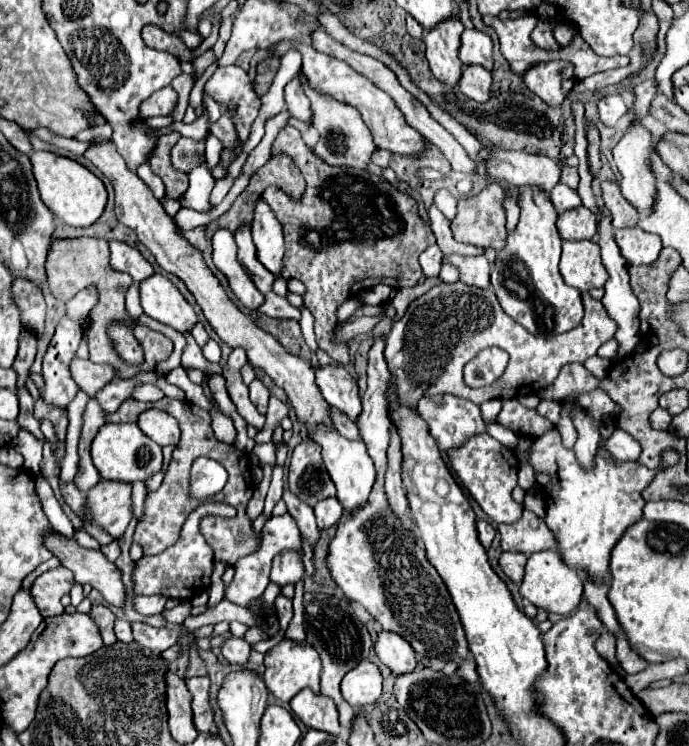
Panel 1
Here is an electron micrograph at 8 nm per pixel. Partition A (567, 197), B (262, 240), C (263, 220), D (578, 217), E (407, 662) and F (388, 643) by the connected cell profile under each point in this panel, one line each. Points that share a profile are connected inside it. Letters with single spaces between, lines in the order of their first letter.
A
B C
D
E F

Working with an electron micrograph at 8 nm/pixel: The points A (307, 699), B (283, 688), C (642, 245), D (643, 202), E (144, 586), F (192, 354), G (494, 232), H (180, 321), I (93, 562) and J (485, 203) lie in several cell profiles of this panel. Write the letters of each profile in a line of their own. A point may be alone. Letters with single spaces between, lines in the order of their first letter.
A
B
C
D
E
F
G J
H
I

